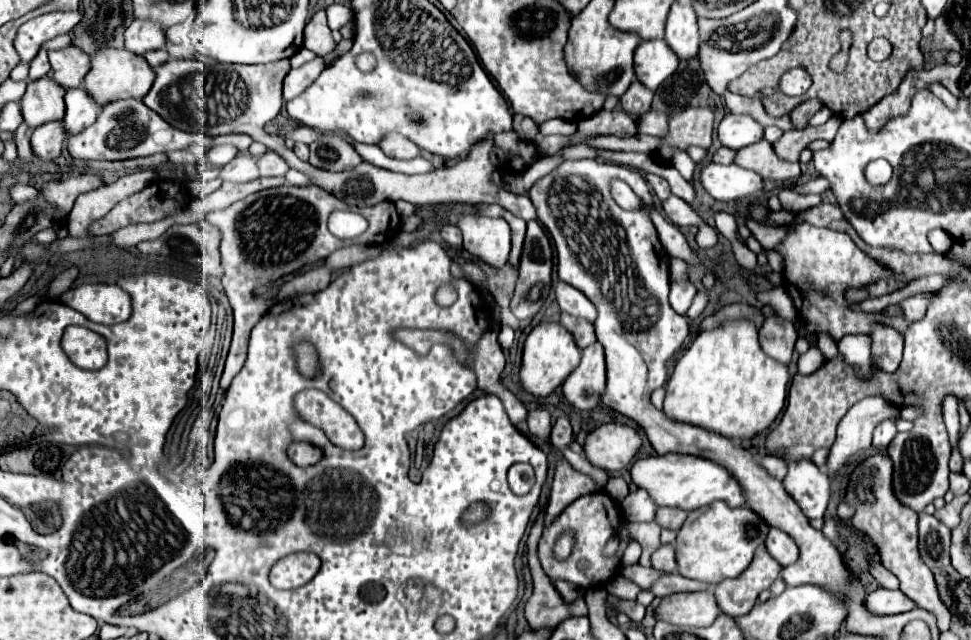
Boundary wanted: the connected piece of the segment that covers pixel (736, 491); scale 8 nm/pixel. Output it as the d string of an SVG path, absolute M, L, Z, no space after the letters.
M666 453L666 455L652 455L646 459L638 459L632 465L632 481L638 487L644 487L650 497L658 505L678 507L684 511L694 511L698 507L710 505L712 501L726 501L730 507L742 507L746 503L746 493L738 479L722 465L696 455L682 455L682 453Z

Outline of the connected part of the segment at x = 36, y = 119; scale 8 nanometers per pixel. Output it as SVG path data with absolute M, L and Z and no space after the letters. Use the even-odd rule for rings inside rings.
M42 77L28 83L28 89L20 101L22 115L28 127L38 127L46 121L58 121L64 117L64 93L62 85L50 77Z

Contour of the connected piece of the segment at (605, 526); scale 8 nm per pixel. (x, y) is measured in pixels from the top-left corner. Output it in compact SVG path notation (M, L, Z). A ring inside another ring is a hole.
M592 493L592 495L584 495L584 497L576 499L552 521L552 525L548 529L544 529L544 533L540 537L538 559L540 559L542 569L550 579L572 581L574 585L584 590L587 590L586 587L592 589L607 583L616 575L616 571L620 567L620 559L616 555L606 557L604 547L606 547L608 539L614 537L616 529L620 529L620 527L622 527L620 511L606 493ZM568 529L576 531L574 551L568 561L556 561L556 559L552 559L552 545L554 545L556 537Z

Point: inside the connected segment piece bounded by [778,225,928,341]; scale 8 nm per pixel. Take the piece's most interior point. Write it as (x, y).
(821, 264)

